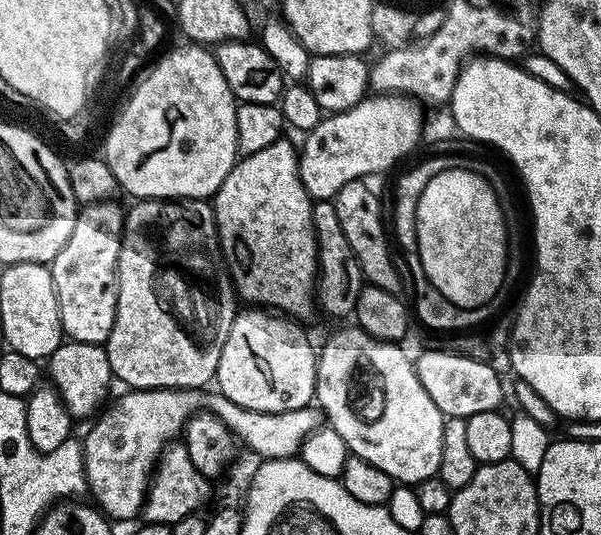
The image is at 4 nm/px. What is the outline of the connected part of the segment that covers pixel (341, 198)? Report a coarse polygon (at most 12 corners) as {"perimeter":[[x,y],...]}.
{"perimeter":[[361,179],[332,202],[371,287],[403,290],[382,203]]}

